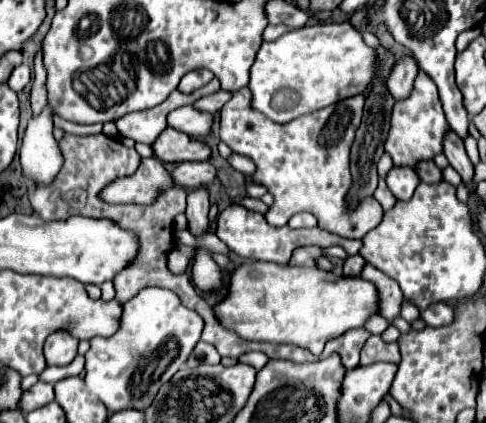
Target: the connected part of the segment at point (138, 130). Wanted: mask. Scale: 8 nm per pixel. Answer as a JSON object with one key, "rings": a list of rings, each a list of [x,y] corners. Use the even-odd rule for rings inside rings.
{"rings":[[[213,79],[211,83],[207,83],[203,89],[197,89],[195,93],[179,93],[177,89],[159,105],[155,105],[153,109],[147,111],[139,111],[139,113],[127,113],[125,117],[117,119],[117,129],[123,137],[131,137],[137,143],[147,143],[153,145],[155,139],[163,133],[163,129],[167,127],[167,113],[171,109],[183,107],[183,105],[191,105],[191,101],[197,101],[199,97],[211,95],[219,91],[219,79]]]}

